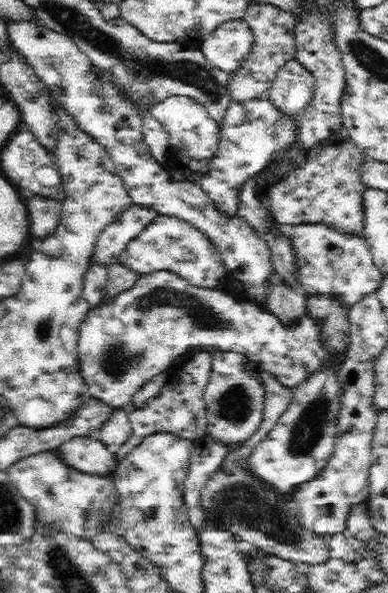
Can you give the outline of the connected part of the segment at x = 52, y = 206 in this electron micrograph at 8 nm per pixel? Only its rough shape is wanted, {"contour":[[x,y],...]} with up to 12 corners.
{"contour":[[31,198],[31,234],[47,238],[61,222],[63,203]]}

